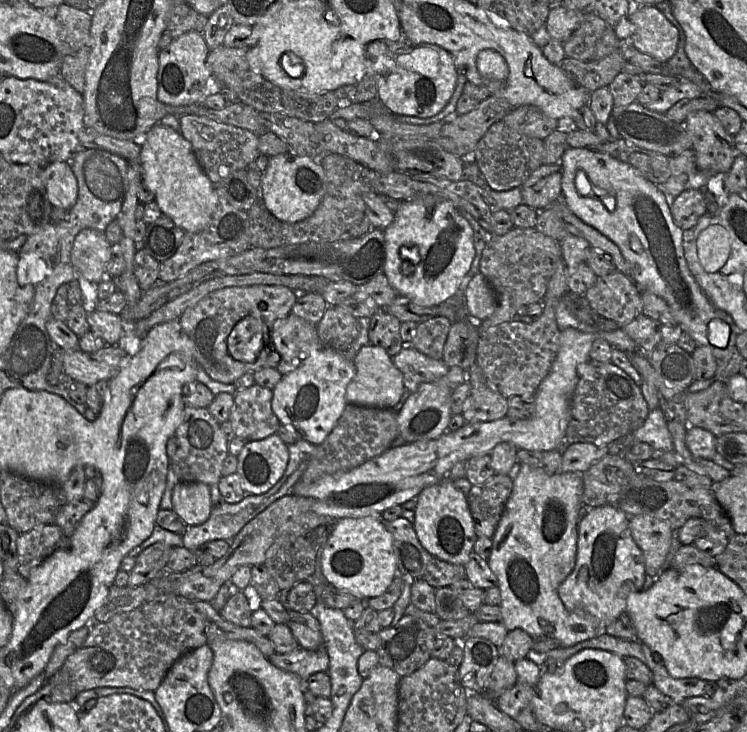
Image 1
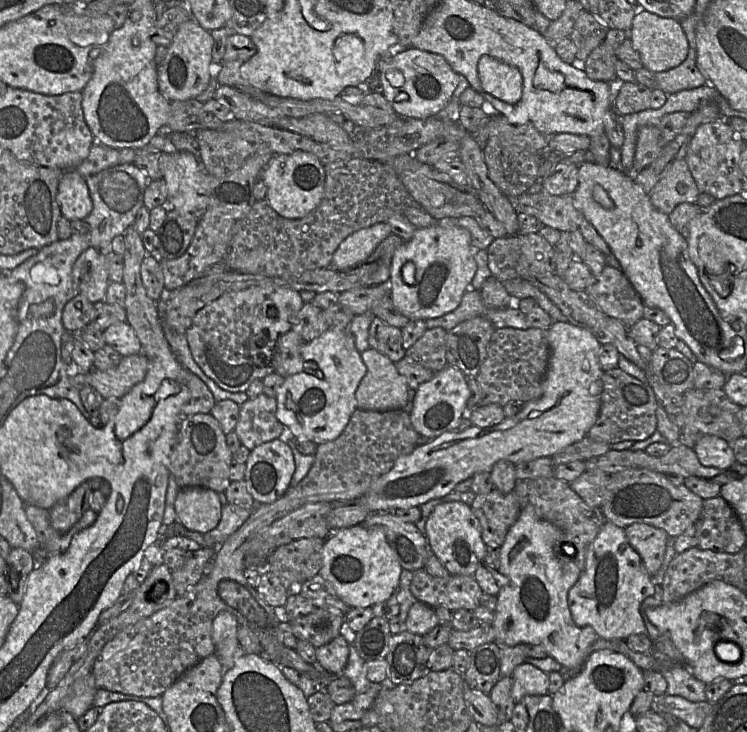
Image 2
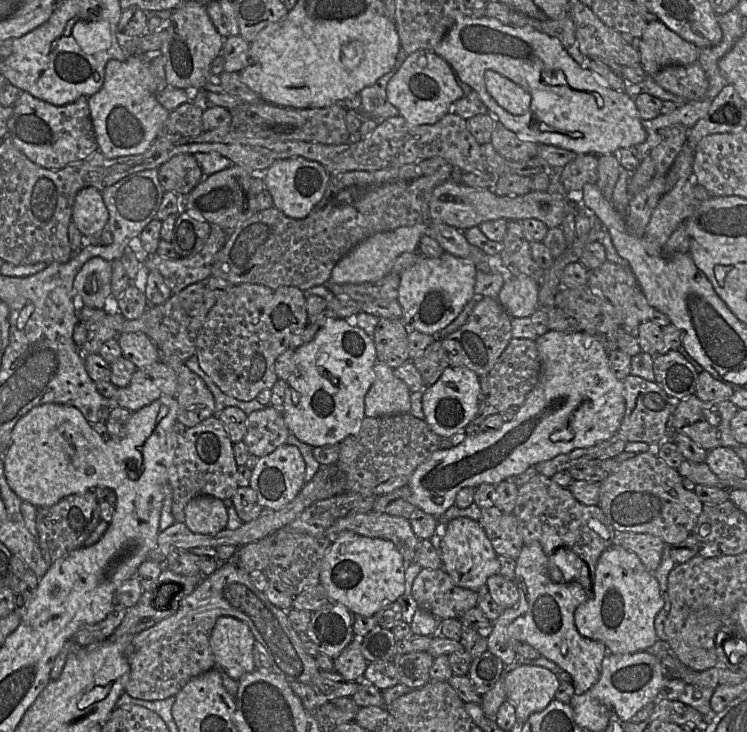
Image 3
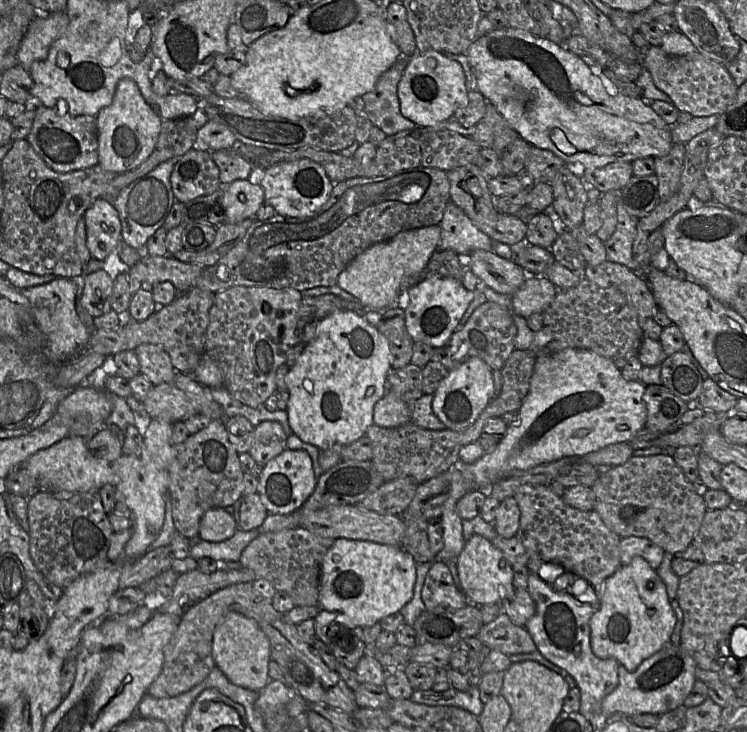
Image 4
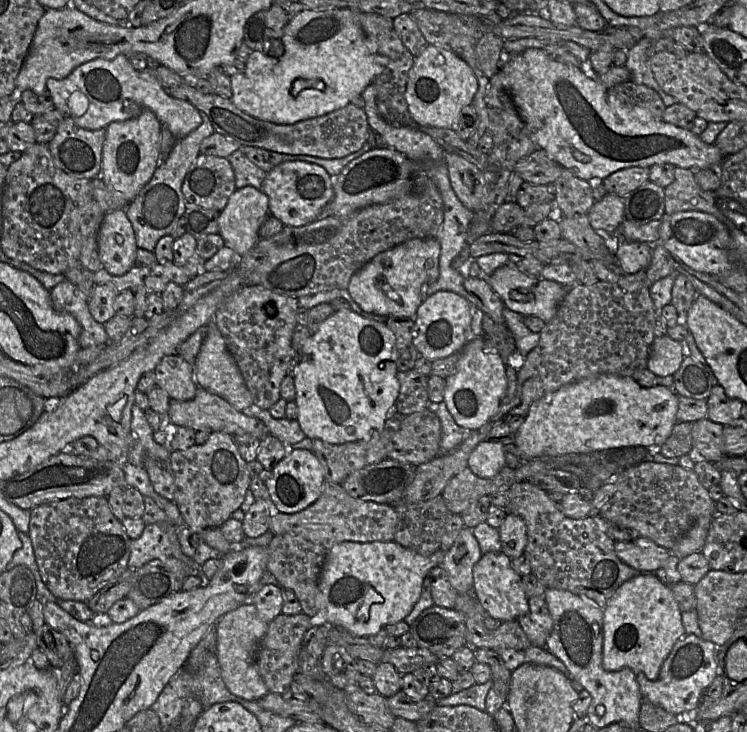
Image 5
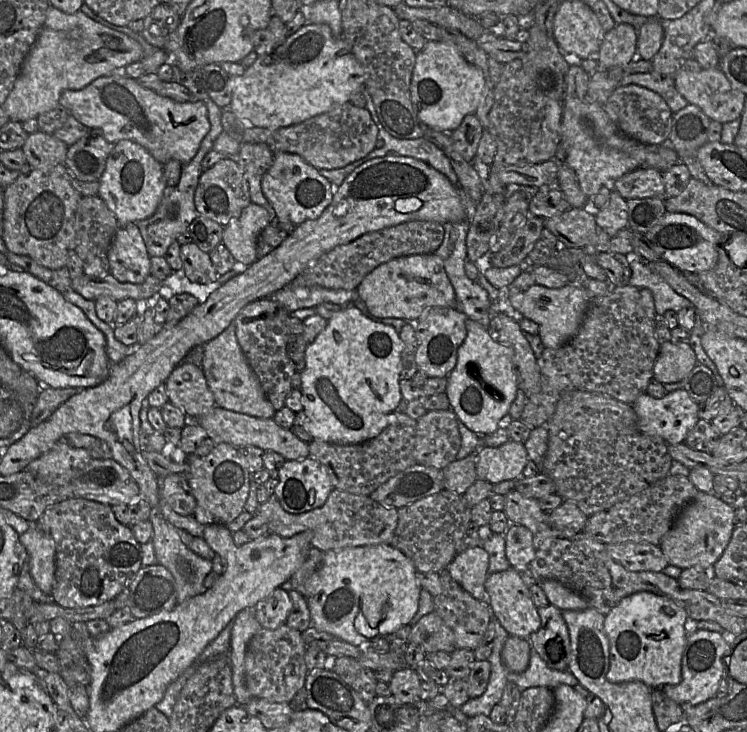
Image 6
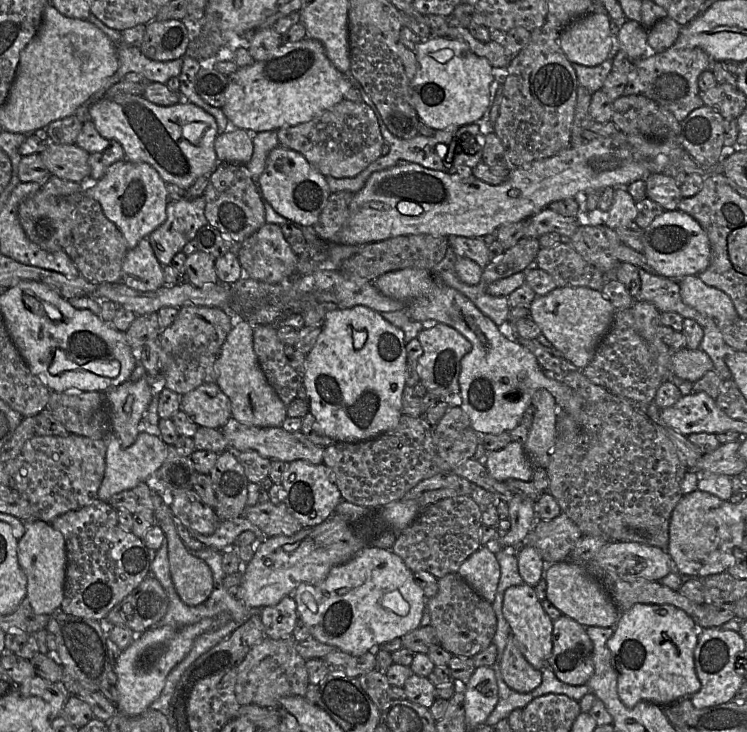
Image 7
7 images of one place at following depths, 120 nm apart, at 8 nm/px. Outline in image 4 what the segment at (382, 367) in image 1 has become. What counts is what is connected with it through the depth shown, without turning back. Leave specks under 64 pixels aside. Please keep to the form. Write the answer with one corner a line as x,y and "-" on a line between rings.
386,391
375,404
374,424
383,427
397,427
411,420
411,405
399,398
395,393

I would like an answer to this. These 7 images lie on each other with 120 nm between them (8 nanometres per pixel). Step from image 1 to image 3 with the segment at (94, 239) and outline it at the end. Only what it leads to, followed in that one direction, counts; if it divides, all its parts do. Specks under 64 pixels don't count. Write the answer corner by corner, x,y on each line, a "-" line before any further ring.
101,257
89,259
74,279
77,301
91,308
103,309
111,294
111,262

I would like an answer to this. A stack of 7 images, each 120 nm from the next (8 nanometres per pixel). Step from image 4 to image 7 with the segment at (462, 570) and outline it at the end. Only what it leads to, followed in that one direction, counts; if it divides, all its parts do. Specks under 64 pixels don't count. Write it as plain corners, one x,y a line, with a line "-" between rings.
526,583
507,588
503,596
502,612
518,648
526,660
541,671
548,665
553,650
553,620
544,611
535,588

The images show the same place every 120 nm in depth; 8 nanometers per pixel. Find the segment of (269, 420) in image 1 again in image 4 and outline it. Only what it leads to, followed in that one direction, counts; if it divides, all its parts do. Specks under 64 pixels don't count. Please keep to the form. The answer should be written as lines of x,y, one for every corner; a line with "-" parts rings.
263,421
255,426
249,454
256,463
265,465
287,448
287,435
279,422

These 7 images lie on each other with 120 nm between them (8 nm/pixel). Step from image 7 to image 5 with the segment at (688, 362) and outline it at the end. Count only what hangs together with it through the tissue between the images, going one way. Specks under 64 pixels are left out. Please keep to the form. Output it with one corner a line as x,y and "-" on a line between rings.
667,335
655,337
647,368
656,376
674,375
686,355
686,346
683,342
675,341

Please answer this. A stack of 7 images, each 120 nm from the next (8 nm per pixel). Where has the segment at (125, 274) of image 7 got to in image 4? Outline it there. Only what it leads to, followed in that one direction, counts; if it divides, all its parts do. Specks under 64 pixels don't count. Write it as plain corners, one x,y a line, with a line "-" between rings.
100,197
87,209
83,217
86,223
87,246
90,253
93,258
104,262
109,255
117,253
117,246
123,241
118,211
111,202

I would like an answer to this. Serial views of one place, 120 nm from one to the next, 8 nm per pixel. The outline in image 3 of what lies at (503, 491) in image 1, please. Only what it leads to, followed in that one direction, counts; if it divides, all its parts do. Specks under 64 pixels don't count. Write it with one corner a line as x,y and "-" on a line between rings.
495,505
481,508
481,513
479,522
496,553
517,559
525,543
514,514
503,512

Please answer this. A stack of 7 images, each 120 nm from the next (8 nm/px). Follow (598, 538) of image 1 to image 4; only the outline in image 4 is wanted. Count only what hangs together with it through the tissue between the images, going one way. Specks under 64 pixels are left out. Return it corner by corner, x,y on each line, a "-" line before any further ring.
636,556
627,565
621,565
603,584
599,607
590,619
590,641
593,653
601,659
614,658
632,672
647,658
661,650
669,641
676,625
676,616
670,604
664,582
647,561

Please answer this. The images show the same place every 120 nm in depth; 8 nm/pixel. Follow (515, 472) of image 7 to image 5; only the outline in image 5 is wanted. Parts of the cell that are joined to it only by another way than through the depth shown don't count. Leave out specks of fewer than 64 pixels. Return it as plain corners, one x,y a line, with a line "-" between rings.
483,440
471,452
468,467
481,478
492,478
506,465
507,448
499,440

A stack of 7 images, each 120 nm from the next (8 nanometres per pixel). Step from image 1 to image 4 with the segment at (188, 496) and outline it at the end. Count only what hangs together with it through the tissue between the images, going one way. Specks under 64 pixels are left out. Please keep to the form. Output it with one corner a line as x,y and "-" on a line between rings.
211,508
201,518
199,538
221,542
233,537
238,529
237,521
224,508

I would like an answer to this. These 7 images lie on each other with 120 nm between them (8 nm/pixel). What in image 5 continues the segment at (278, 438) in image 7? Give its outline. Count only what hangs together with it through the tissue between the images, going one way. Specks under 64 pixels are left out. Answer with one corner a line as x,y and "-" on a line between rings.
199,386
191,400
171,399
167,418
176,426
188,426
196,431
223,432
231,436
250,434
260,440
269,434
268,428
261,420
244,414
243,411
237,410
223,398

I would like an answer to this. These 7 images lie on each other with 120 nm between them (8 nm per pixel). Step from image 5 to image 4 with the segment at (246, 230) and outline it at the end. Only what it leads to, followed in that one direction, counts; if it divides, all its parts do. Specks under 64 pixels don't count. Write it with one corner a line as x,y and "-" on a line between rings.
247,179
233,181
227,186
224,198
225,223
254,219
263,203
265,194
261,185
253,184

